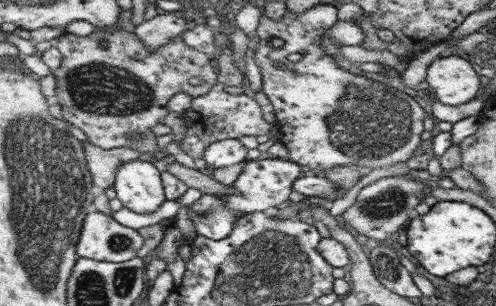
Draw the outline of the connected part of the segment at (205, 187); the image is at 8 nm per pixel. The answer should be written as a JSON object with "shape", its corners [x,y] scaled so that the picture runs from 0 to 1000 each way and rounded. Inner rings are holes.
{"shape":[[[353,526],[337,536],[333,556],[369,595],[377,614],[403,621],[409,634],[450,641],[472,631],[468,608],[429,592],[425,572],[407,556],[385,552]]]}

